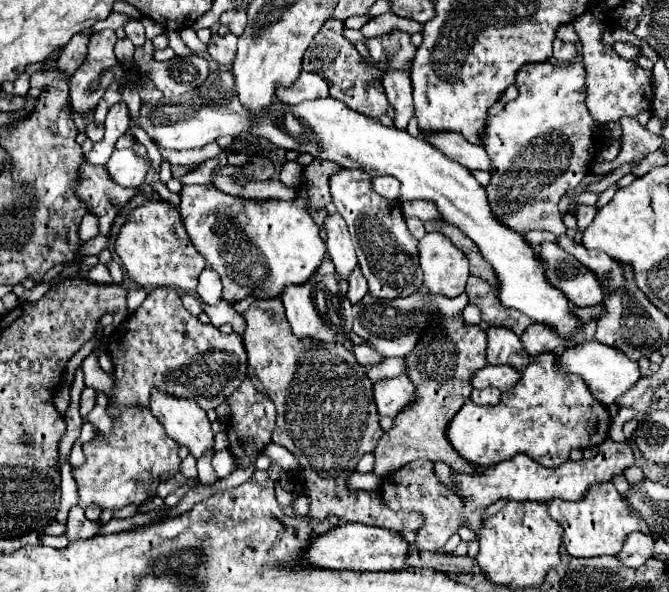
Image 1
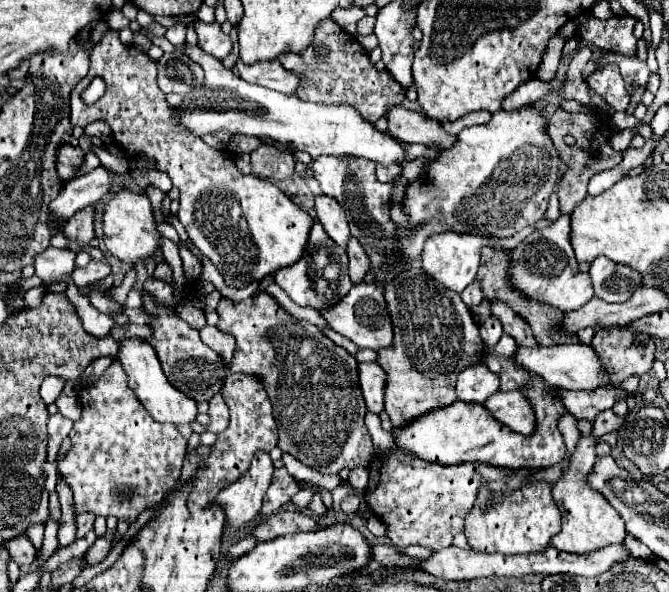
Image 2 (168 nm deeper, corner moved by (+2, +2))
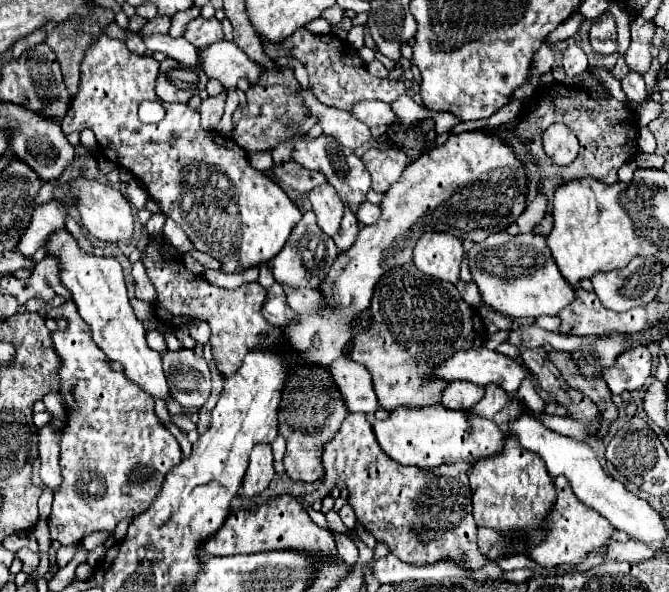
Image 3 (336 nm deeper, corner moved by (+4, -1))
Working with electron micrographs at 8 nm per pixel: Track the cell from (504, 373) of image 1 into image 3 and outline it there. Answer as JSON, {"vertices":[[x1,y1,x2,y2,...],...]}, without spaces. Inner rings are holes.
{"vertices":[[450,382,442,392,440,404,450,410,468,410,476,406,482,396,482,386,472,386,472,382]]}

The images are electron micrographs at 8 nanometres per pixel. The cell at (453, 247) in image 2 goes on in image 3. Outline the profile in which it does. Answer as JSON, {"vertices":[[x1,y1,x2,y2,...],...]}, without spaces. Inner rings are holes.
{"vertices":[[426,232,420,236,414,248,414,264,428,276,438,280,458,282,458,268,464,256,462,244,454,234]]}

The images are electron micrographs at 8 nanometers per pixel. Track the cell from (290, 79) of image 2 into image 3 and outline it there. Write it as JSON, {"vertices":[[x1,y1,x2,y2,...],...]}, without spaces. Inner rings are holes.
{"vertices":[[220,40,208,48,198,50,200,58,200,70,208,78,220,80,227,90,227,99,222,116,216,130,222,136,230,136,233,130,232,115,239,104,236,93,238,78,248,76,250,82,256,82,260,78,262,68,252,62,234,42]]}

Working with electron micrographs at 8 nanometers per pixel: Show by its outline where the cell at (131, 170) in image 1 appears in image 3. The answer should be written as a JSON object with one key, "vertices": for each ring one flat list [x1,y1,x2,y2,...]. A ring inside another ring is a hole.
{"vertices":[[52,200,48,204,36,206,28,228,20,236,16,252,30,258,40,248,40,242,44,242,48,234,52,234,52,230,58,230,60,226,64,226,64,218,66,218,66,210,60,202]]}

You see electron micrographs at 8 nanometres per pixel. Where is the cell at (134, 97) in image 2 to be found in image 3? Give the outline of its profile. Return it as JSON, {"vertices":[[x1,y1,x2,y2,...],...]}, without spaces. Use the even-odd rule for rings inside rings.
{"vertices":[[102,34,102,36,100,36,92,46,88,46,88,50,86,50,86,56,84,56,84,60,82,60,82,80,80,80,80,88,78,88,78,94,76,94,76,98,72,100,72,104,70,104,68,112,66,112,66,116,62,118,62,132,82,132,84,128,92,130,94,136,96,136,96,140,98,140,98,146,100,146,102,154,104,154,110,162,114,162,114,164,118,164,118,166,124,166,124,168,130,170,136,178,140,178,140,180,144,182,144,186,146,186,148,198,154,200,154,202,160,206,160,210,162,210,168,218,172,218,172,220,186,232,186,236,190,238,190,242,194,244,196,250,200,250,200,252,204,252,204,254,216,258,216,260,222,264,224,272,244,272,246,268,260,266,260,264,268,262,270,258,274,258,274,254,278,254,278,250,282,250,284,242,288,240,288,234,292,232,292,226,296,226,296,222,300,222,302,212,296,208,296,204,286,196,286,192,284,192,272,178,268,178,264,172,258,172,256,168,250,166,250,160,246,158,248,154,244,154,244,150,240,150,240,146,236,146,236,142,232,142,232,138,222,136,222,134,218,134,216,130,204,130,204,128,200,126,200,114,198,114,196,110,192,110,188,104,168,104,168,102,162,102,162,106,164,106,164,110,166,110,166,116,164,116,164,120,160,120,158,124,142,124,142,122,138,120,138,106,140,106,144,100,156,100,156,102,158,102,158,96,156,96,156,92,154,92,154,84,156,84,156,76,158,76,158,66,160,66,160,64,158,64,152,56,134,54,134,52,130,52,130,50,126,48,126,44,124,44,122,40,114,40,114,38,108,38,108,36]]}

